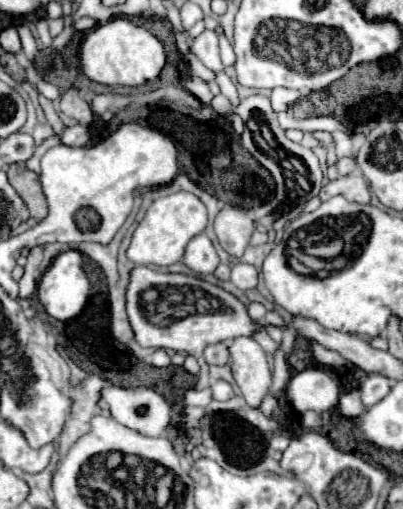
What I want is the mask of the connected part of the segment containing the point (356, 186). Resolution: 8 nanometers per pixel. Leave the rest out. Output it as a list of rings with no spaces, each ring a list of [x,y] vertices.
[[[349,174],[349,176],[341,176],[333,182],[327,182],[321,188],[319,198],[321,200],[329,200],[333,196],[345,196],[349,202],[357,202],[357,204],[369,204],[371,194],[369,194],[369,186],[365,182],[365,178],[361,174]]]

